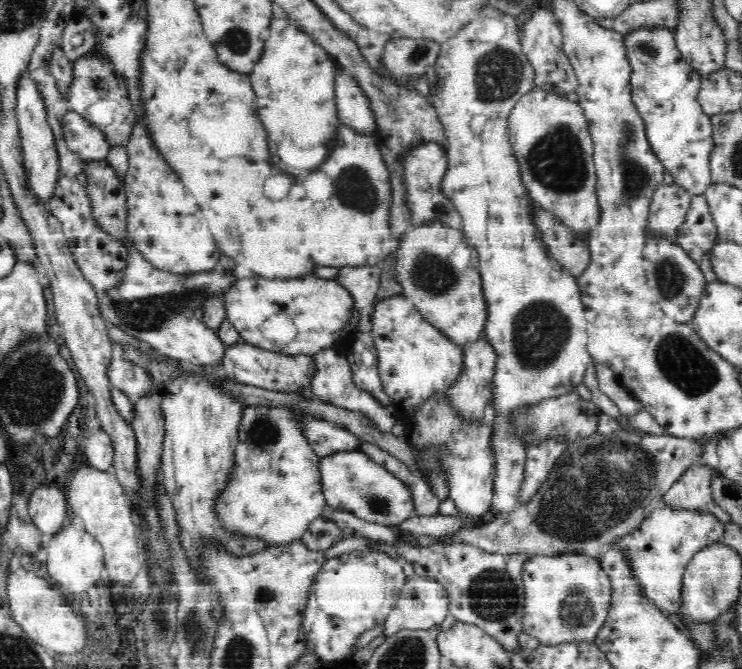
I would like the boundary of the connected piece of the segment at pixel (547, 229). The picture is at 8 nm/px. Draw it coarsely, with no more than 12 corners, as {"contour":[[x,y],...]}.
{"contour":[[536,208],[550,257],[572,278],[592,262],[588,233]]}

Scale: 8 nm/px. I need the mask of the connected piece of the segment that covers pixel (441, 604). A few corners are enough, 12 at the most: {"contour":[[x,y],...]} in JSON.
{"contour":[[409,577],[383,634],[426,630],[448,614],[442,585]]}

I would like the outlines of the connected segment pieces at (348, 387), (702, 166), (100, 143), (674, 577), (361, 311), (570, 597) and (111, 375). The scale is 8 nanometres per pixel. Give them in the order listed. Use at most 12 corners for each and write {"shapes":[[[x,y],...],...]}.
{"shapes":[[[345,350],[313,355],[310,393],[356,412],[380,433],[395,425],[396,406],[378,405],[353,383]],[[666,30],[626,40],[650,150],[691,195],[713,185],[700,75]],[[74,111],[60,120],[70,152],[83,160],[106,158],[109,141]],[[662,504],[610,548],[670,615],[682,574],[724,539],[710,512]],[[374,266],[339,269],[335,282],[355,301],[354,334],[371,333],[378,300],[401,295],[387,273]],[[533,555],[523,627],[595,640],[613,599],[599,557]],[[120,356],[110,358],[106,377],[135,404],[152,392],[148,375]]]}

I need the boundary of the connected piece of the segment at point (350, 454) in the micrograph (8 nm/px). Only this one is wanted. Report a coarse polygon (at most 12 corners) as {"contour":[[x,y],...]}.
{"contour":[[361,450],[320,459],[326,504],[391,528],[410,488]]}

